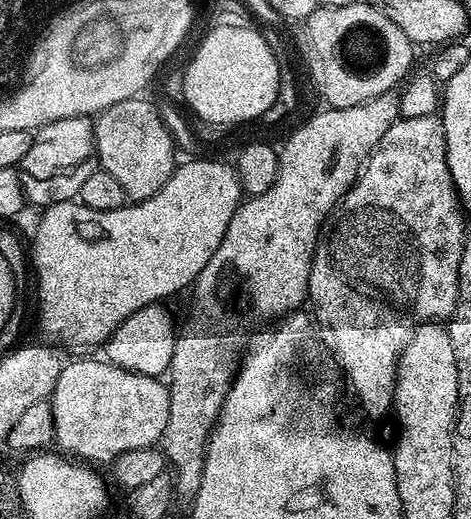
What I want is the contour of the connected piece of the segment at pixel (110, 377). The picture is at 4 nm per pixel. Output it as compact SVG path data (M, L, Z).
M101 357L77 359L74 363L66 362L59 373L59 381L55 381L51 402L55 417L53 438L56 446L61 446L62 448L58 448L62 452L89 465L98 465L97 463L109 465L115 457L119 457L119 453L131 453L131 449L143 449L160 444L167 429L168 386L156 375L136 375L119 369Z

